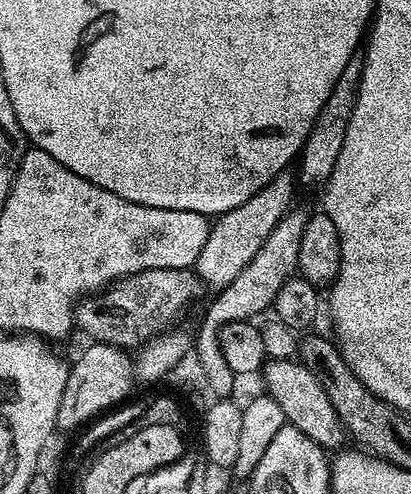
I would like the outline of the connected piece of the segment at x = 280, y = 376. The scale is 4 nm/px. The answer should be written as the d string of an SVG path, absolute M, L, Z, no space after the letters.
M268 359L261 369L262 376L266 395L281 406L283 419L290 427L301 430L301 434L324 450L335 450L342 445L339 443L345 440L343 423L337 418L337 410L333 410L333 402L329 402L329 394L325 394L325 386L298 359Z

